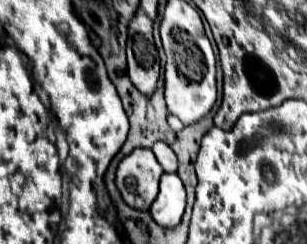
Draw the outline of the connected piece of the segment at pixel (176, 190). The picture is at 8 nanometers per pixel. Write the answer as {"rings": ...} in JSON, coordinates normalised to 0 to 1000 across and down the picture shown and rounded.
{"rings":[[[528,713],[521,738],[521,795],[489,844],[495,893],[534,926],[567,934],[586,918],[586,893],[606,852],[606,779],[580,713]]]}

